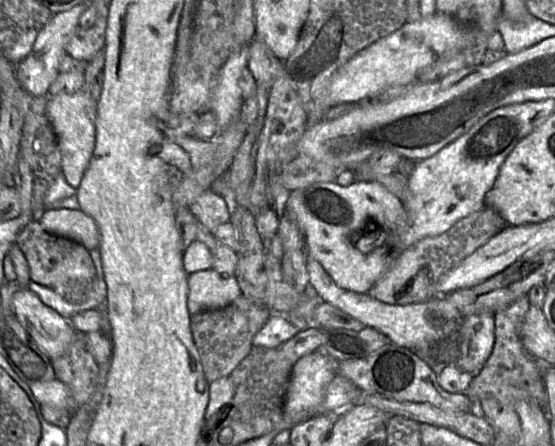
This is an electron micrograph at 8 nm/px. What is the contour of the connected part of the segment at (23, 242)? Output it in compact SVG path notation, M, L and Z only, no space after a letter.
M32 219L27 223L18 234L16 244L26 257L30 279L52 288L72 303L86 301L94 290L101 271L104 276L101 255L98 265L87 248L74 240L46 231L38 219Z

